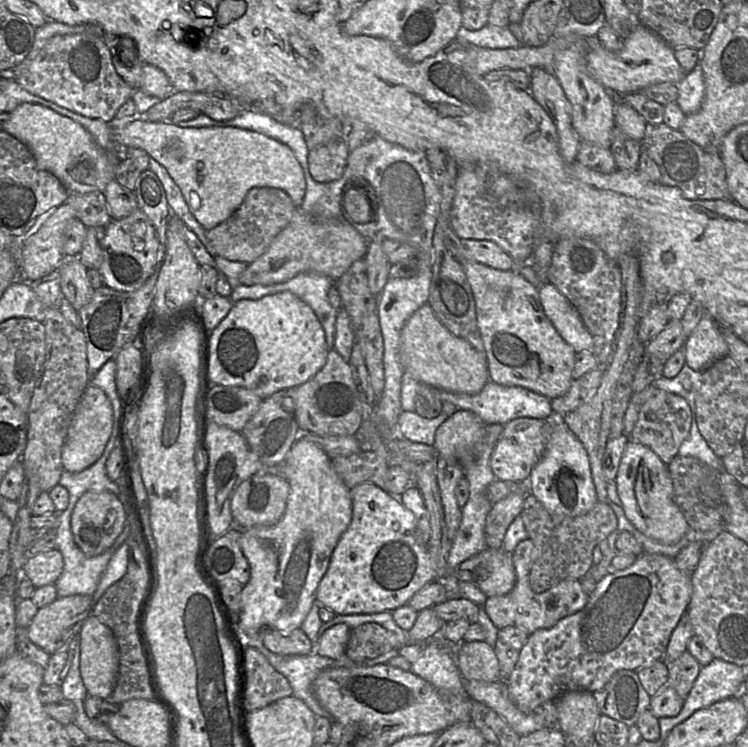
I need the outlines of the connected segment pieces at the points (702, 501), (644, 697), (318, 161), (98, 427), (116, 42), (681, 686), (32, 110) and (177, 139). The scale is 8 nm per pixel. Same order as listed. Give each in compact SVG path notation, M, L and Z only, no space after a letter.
M676 455L668 464L673 482L674 501L689 526L697 532L696 538L711 542L728 524L728 507L721 484L721 471L691 456Z
M619 670L615 672L606 685L593 693L601 714L623 722L628 727L635 726L640 715L650 705L650 696L643 688L637 672L633 670Z
M346 131L345 137L330 140L309 150L308 167L312 178L321 183L327 183L339 179L345 170L349 152L346 142Z
M89 384L83 392L70 425L62 448L61 463L69 472L80 472L94 464L102 455L113 426L113 407L99 387Z
M103 31L103 41L111 52L112 63L117 73L134 90L141 88L143 63L135 42L129 37L118 37Z
M686 650L667 665L667 686L674 688L678 695L685 700L701 667L698 661Z
M22 103L10 112L3 131L25 144L37 166L56 176L69 192L103 192L107 184L115 180L118 157L101 148L80 124L50 108Z
M138 117L123 128L112 129L112 134L121 148L141 148L167 169L180 188L190 211L205 230L229 218L241 205L248 191L255 187L282 189L297 208L303 202L306 182L293 151L286 144L262 133L232 126L186 128L169 121L150 122Z

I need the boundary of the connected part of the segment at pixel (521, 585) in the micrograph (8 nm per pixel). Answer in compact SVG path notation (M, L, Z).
M529 538L522 540L516 546L512 552L516 574L514 588L508 594L487 597L485 601L484 610L499 630L508 626L518 626L525 628L531 634L538 629L551 628L562 618L582 610L588 602L589 595L583 591L579 580L562 580L545 591L534 591L530 582L532 551L533 542Z

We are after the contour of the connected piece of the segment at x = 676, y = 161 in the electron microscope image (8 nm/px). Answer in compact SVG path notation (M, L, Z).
M664 122L648 124L642 140L644 151L658 166L661 183L677 187L688 200L732 199L727 185L726 169L719 153L710 153L689 140L679 129L672 129Z

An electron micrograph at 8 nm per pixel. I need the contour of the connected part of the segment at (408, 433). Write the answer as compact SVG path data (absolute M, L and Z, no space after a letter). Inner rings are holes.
M402 410L396 423L396 431L412 442L433 445L437 429L448 418L448 415L440 413L437 417L428 419L415 412Z

